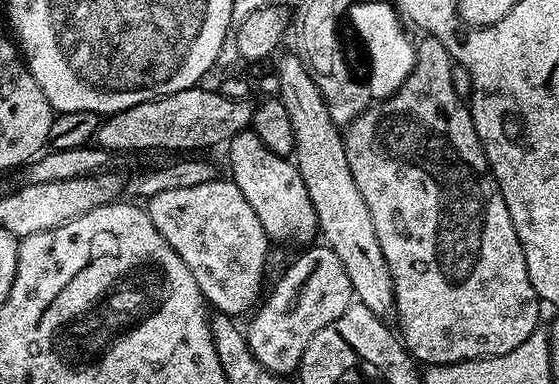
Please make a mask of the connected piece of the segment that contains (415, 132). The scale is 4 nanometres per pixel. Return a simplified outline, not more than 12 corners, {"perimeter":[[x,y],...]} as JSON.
{"perimeter":[[452,53],[344,132],[426,366],[516,350],[540,301]]}

